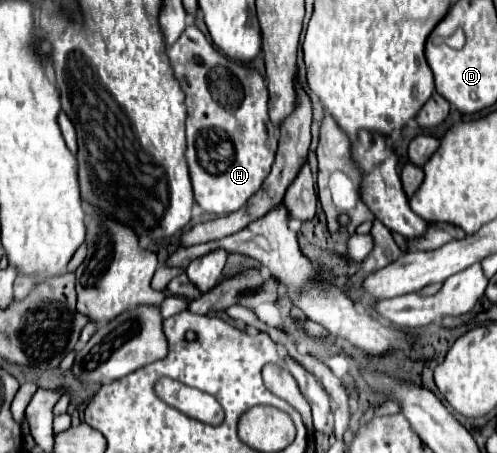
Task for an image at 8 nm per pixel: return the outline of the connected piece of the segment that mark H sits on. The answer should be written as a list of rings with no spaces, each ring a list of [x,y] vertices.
[[[188,25],[182,37],[168,47],[168,57],[174,67],[174,75],[180,81],[182,91],[186,93],[186,161],[190,169],[190,179],[194,187],[196,203],[204,213],[212,217],[222,217],[238,211],[246,205],[246,201],[260,189],[266,175],[270,173],[276,149],[278,149],[278,129],[268,119],[268,89],[262,75],[252,71],[246,65],[234,63],[226,55],[222,55],[196,25]]]

